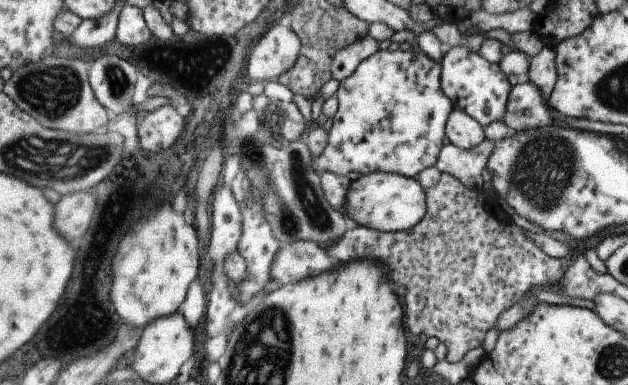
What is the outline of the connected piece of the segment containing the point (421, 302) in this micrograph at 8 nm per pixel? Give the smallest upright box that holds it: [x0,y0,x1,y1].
[319,173,566,362]

